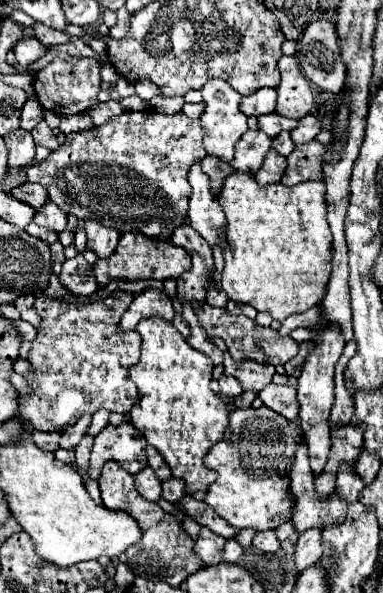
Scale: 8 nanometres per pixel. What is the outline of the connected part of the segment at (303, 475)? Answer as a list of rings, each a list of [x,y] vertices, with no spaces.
[[[301,441],[297,447],[297,455],[293,467],[289,471],[291,479],[291,495],[295,499],[291,521],[301,535],[307,529],[323,529],[331,523],[343,523],[347,501],[337,495],[319,497],[313,485],[313,473],[307,459],[307,445]]]

